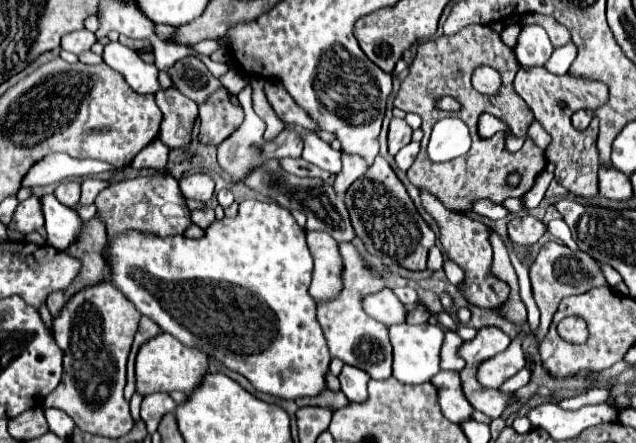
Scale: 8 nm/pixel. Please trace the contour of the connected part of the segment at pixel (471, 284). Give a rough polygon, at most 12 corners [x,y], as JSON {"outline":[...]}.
{"outline":[[430,193],[446,257],[464,269],[460,293],[498,307],[510,287],[494,277],[490,229],[452,213]]}

